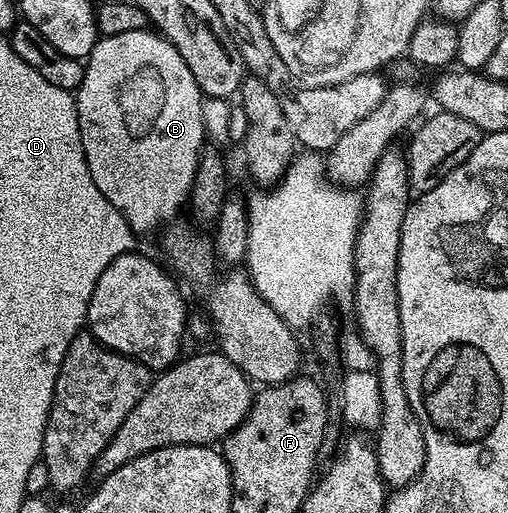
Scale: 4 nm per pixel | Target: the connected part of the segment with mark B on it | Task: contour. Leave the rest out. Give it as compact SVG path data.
M147 29L100 37L85 59L83 78L74 95L81 147L85 151L89 175L93 175L93 183L97 183L97 191L121 211L132 233L142 235L153 232L158 225L166 226L172 220L170 217L188 204L199 155L205 148L205 98L177 47L158 32Z

